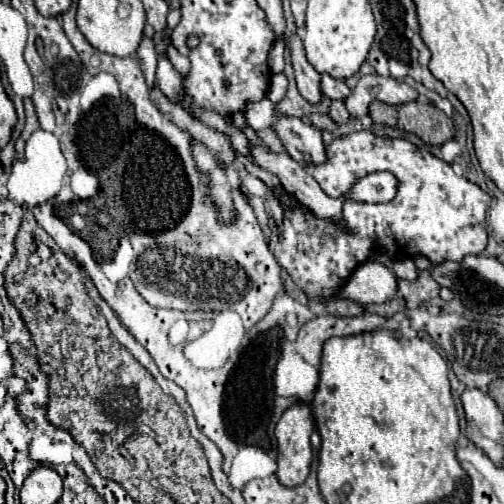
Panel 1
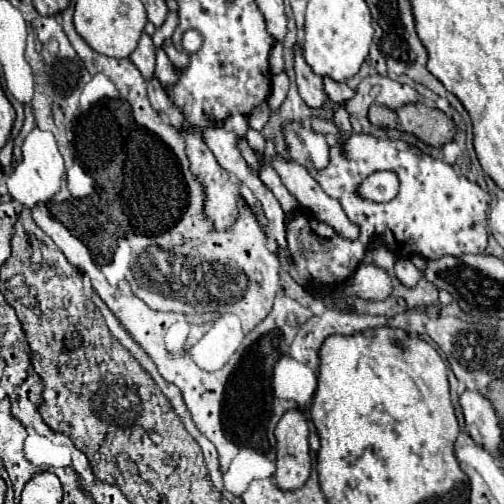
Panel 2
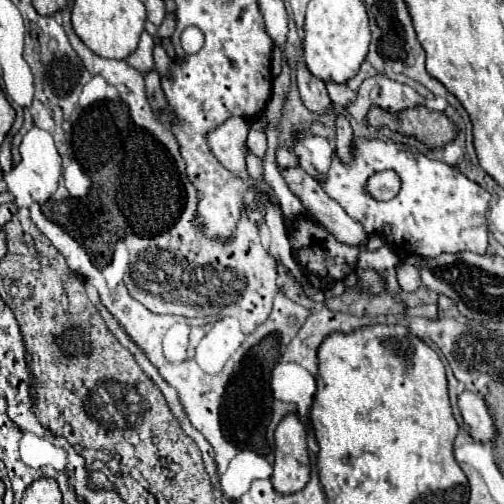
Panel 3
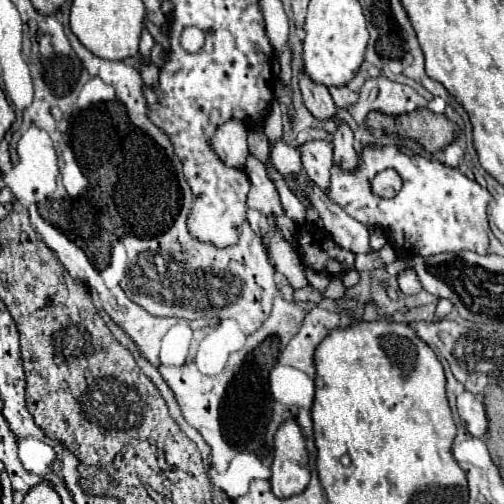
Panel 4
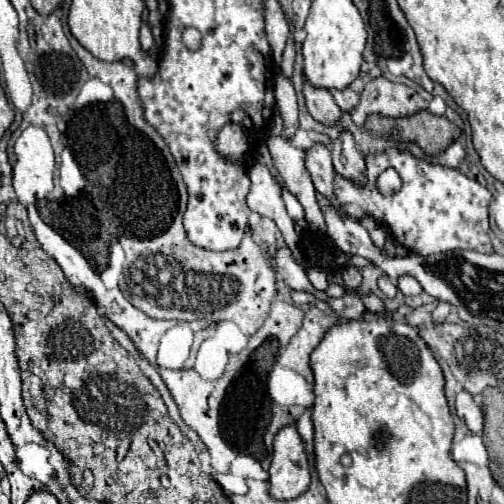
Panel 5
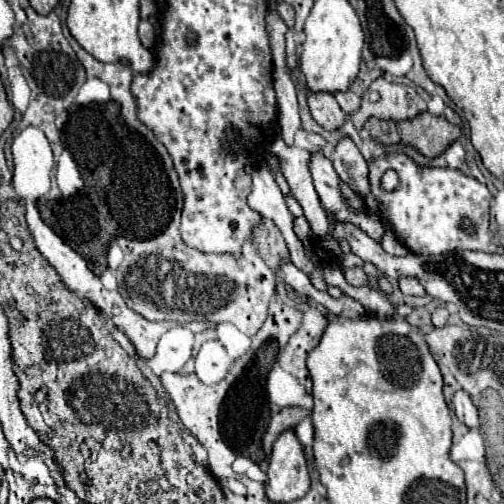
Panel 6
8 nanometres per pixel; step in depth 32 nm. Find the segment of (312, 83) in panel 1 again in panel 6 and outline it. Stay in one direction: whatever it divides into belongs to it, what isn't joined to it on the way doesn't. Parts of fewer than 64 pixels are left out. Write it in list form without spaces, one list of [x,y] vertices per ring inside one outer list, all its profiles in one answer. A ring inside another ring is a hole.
[[[308,92],[308,106],[312,112],[312,118],[326,130],[334,132],[342,128],[346,122],[346,114],[336,104],[336,98],[332,94],[312,94]]]

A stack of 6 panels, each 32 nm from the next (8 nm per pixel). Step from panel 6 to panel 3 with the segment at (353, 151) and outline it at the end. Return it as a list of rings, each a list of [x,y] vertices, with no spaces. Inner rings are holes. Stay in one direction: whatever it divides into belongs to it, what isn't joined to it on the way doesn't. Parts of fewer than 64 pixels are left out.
[[[344,116],[336,118],[336,156],[340,160],[352,160],[352,128]]]

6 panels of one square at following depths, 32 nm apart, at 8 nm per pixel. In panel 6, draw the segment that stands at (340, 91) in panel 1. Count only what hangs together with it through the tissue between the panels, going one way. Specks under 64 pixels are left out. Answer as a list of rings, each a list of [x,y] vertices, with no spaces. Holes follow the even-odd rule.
[[[346,90],[346,92],[336,92],[334,94],[334,98],[336,98],[336,102],[340,104],[340,108],[346,112],[346,114],[352,114],[352,112],[356,112],[358,108],[360,108],[360,96],[358,94],[354,94],[352,90]]]

